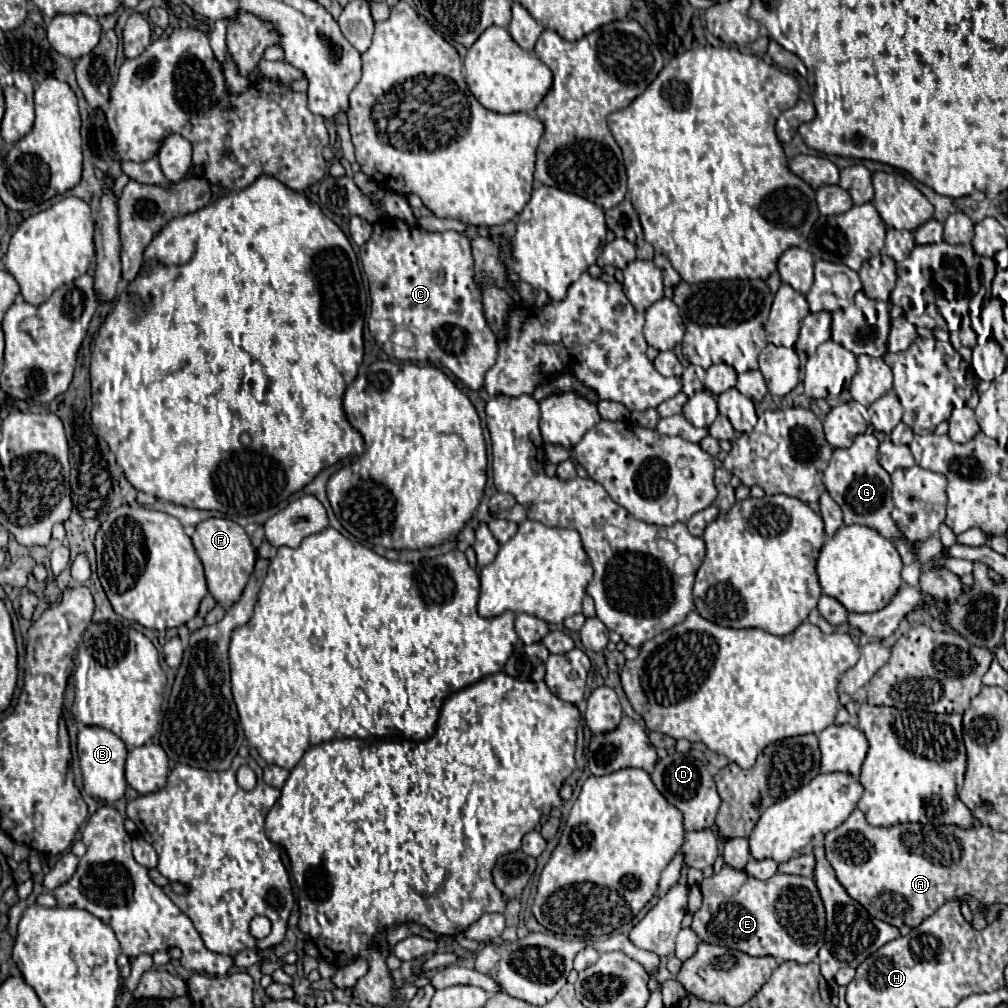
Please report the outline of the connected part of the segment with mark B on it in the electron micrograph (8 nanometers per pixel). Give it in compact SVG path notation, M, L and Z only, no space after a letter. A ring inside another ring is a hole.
M81 726L79 740L77 740L77 752L83 772L83 788L85 792L95 800L105 800L109 804L121 800L125 796L127 782L125 779L125 762L127 748L121 738L117 738L113 732L99 728L99 726Z

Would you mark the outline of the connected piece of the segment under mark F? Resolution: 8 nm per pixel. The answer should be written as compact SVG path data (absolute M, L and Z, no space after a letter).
M209 518L209 520L203 520L195 528L195 534L191 540L193 540L193 546L197 550L199 560L205 566L205 578L207 578L209 594L225 610L231 608L241 598L241 592L249 580L249 574L253 572L253 566L255 566L255 548L251 546L249 536L233 520Z

